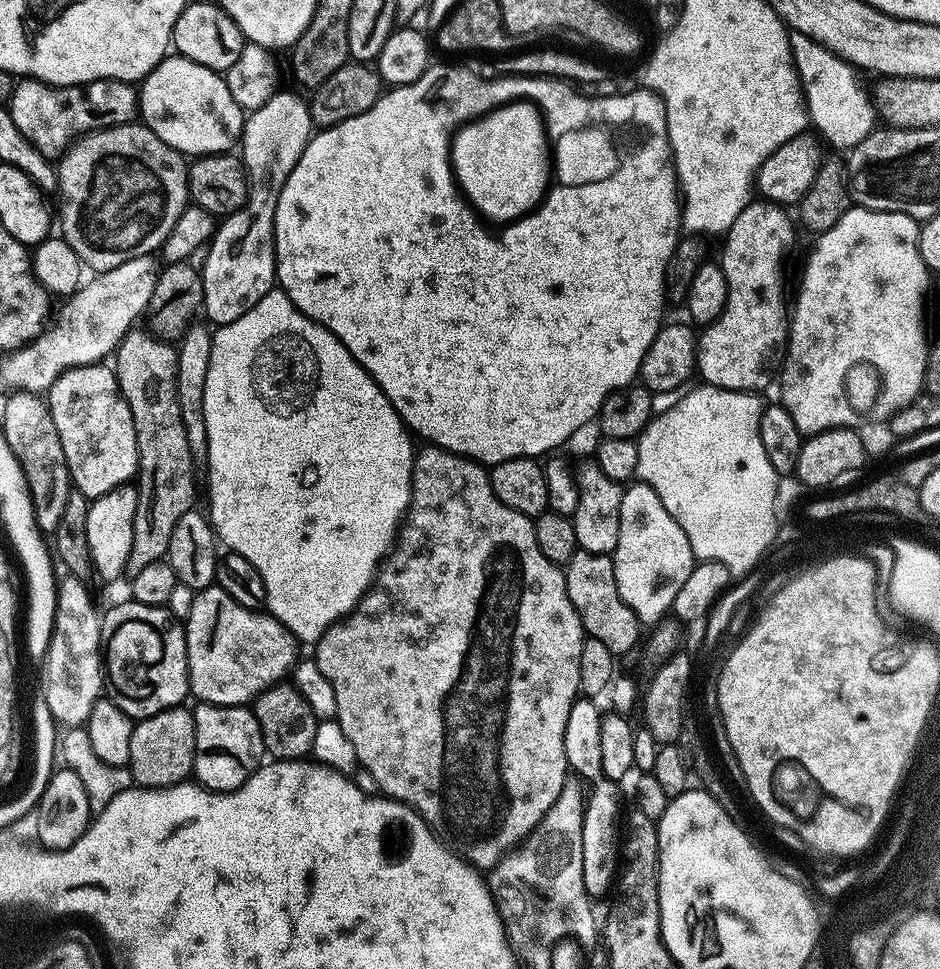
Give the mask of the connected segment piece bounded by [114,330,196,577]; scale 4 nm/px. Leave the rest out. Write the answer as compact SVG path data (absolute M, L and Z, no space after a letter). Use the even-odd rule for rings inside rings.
M133 330L120 341L114 353L116 381L120 383L120 393L134 414L134 434L138 442L140 466L138 469L138 510L134 514L134 542L130 542L130 558L126 569L129 577L138 574L142 566L158 562L168 555L170 534L182 514L193 511L196 500L196 480L192 477L194 465L190 458L190 446L186 446L186 426L182 426L182 414L178 410L176 397L176 354L171 343L156 339L147 331Z

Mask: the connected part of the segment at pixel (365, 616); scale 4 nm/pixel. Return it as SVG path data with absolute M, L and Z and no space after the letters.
M424 446L421 452L419 449L412 461L412 501L408 503L408 511L404 514L395 541L388 555L384 557L373 579L371 588L357 602L356 607L344 619L338 620L335 624L329 626L314 645L314 651L316 651L314 659L318 670L322 670L322 674L330 682L330 686L334 686L334 698L338 702L338 710L334 717L335 723L339 724L342 734L346 734L350 746L354 746L357 765L361 769L364 767L372 775L373 782L380 787L377 789L383 795L394 800L401 800L403 804L409 804L419 816L424 817L424 821L428 823L428 827L433 832L443 837L459 855L463 856L477 870L490 870L507 852L515 848L517 844L522 843L538 826L538 822L542 820L546 810L550 810L550 806L554 806L558 794L562 792L565 780L569 779L570 769L565 749L566 724L567 719L570 718L571 708L580 696L578 658L582 654L582 642L586 635L582 622L570 602L570 594L566 590L564 568L559 564L550 562L550 558L546 558L546 554L542 554L542 550L538 550L538 538L536 537L536 526L533 517L518 514L518 510L510 510L510 506L502 503L498 498L498 494L494 494L494 486L490 486L488 474L489 469L485 465L477 464L475 460L469 460L467 456L459 456L457 452L448 452L444 448L435 446Z

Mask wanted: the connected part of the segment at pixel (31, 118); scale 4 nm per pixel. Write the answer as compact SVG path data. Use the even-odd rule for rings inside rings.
M24 78L12 92L10 111L14 126L46 157L59 158L77 138L113 124L130 124L138 116L138 92L126 80L95 80L89 84L53 86Z

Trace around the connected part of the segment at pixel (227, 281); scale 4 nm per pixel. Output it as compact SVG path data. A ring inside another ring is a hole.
M277 91L261 108L251 109L247 113L242 124L244 137L241 138L240 144L244 147L242 163L248 178L248 201L237 212L230 213L217 223L212 239L203 253L205 256L201 275L204 291L202 312L203 315L208 315L216 326L242 318L242 314L246 314L246 310L256 305L276 284L276 207L286 186L286 178L290 178L294 166L298 166L302 150L306 150L308 141L314 135L312 114L306 100L292 92L284 91Z

